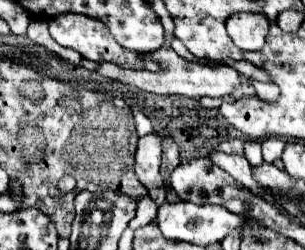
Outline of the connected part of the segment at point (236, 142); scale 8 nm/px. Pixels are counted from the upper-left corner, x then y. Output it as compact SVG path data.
M237 137L237 139L227 139L227 141L223 141L223 143L219 143L215 149L213 149L213 153L217 153L217 151L223 151L223 153L235 153L235 155L243 155L243 139L241 137Z

